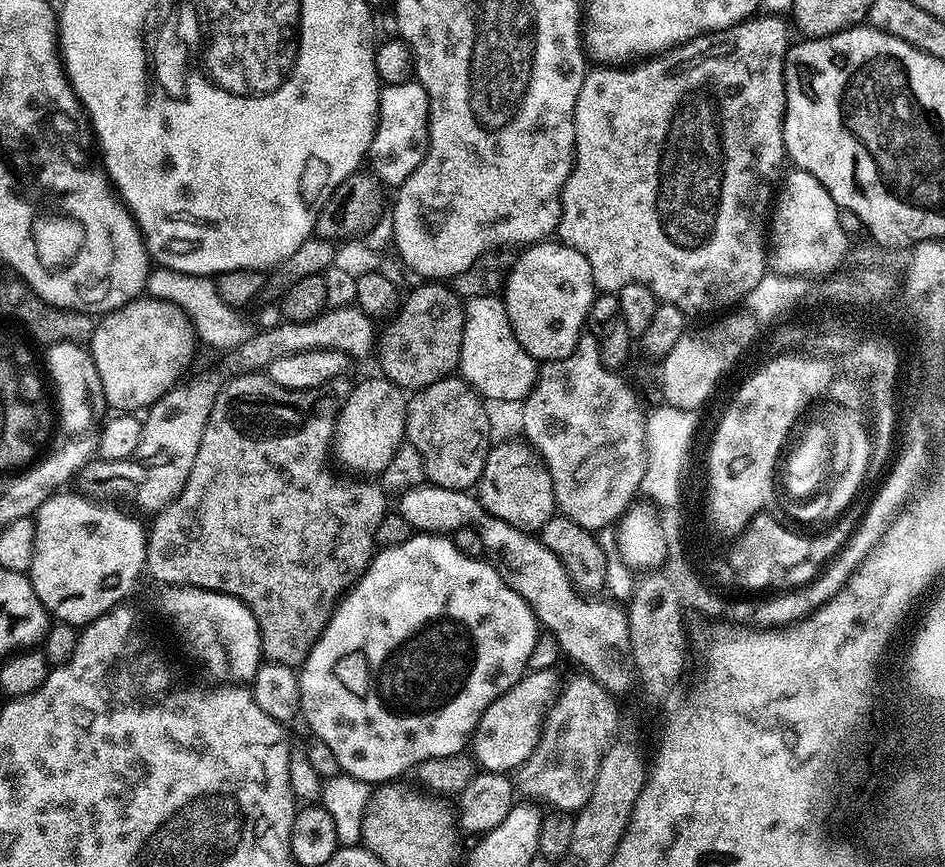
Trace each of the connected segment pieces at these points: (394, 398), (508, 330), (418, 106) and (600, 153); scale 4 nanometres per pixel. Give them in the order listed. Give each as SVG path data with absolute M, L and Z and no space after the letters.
M375 374L364 380L343 401L336 420L334 456L356 474L379 474L390 462L401 444L405 443L404 419L408 413L409 397L405 389Z
M499 295L483 296L464 305L464 329L460 351L459 375L467 380L485 401L523 401L532 391L538 375L537 361L514 338L506 306Z
M415 79L404 84L385 84L377 102L376 125L366 155L371 175L381 185L399 186L418 170L428 149L428 95Z
M753 15L741 24L719 28L716 32L707 32L705 36L687 40L677 48L670 48L663 54L653 55L637 63L640 64L637 68L596 66L593 72L592 69L585 71L582 90L578 90L578 102L574 106L576 144L572 170L558 197L560 221L555 235L559 243L578 250L578 254L586 258L586 262L590 264L592 282L601 293L616 294L622 286L641 284L654 293L657 301L678 306L678 310L685 314L716 312L719 308L724 310L732 306L727 304L732 304L735 300L743 301L766 275L766 217L773 203L774 185L781 175L780 163L785 163L786 160L784 59L793 43L794 32L783 15L760 15Z

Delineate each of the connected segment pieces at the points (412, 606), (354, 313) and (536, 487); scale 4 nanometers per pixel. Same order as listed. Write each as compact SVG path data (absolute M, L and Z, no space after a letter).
M414 534L406 542L393 548L379 549L372 557L372 563L364 569L356 583L344 593L333 607L323 631L299 665L300 709L299 715L308 723L311 735L326 742L338 758L341 773L347 773L356 780L364 780L371 786L380 786L395 781L403 772L411 773L416 765L426 758L455 756L465 751L476 723L482 718L486 706L494 702L503 692L508 692L525 675L528 659L536 645L538 621L527 602L498 574L495 566L484 558L468 556L452 538L444 534Z
M328 308L312 320L290 320L263 330L256 330L253 337L238 349L244 359L245 369L264 370L276 356L286 356L290 352L306 350L334 350L349 358L373 355L378 344L378 328L371 315L361 308Z
M519 439L504 440L501 444L493 443L489 447L488 457L480 475L478 499L491 516L498 517L518 530L536 534L551 516L557 515L556 495L552 479L540 459L539 452L527 439Z

